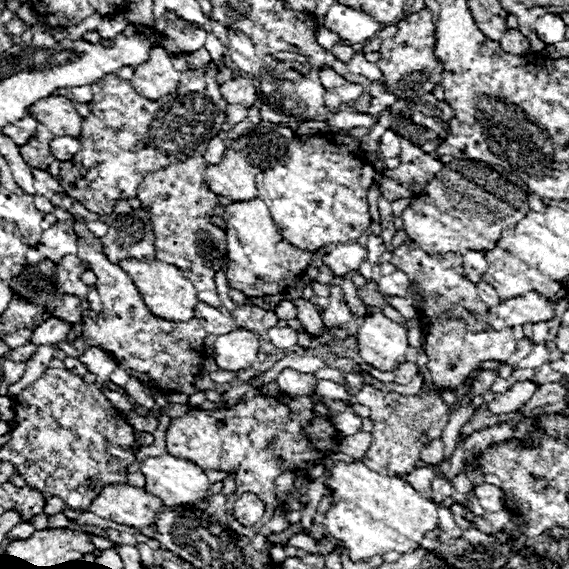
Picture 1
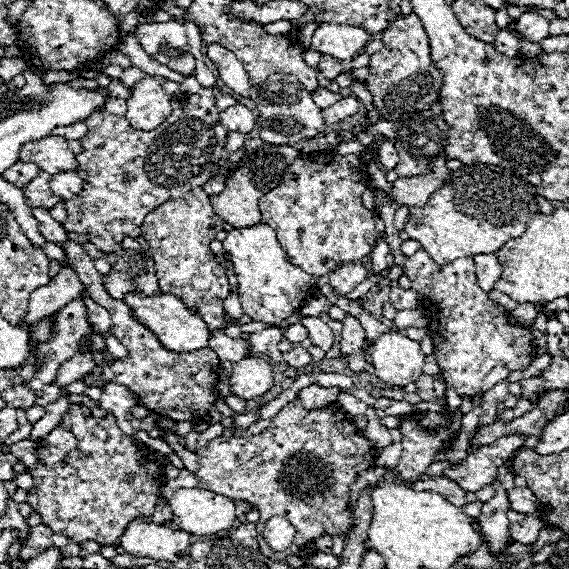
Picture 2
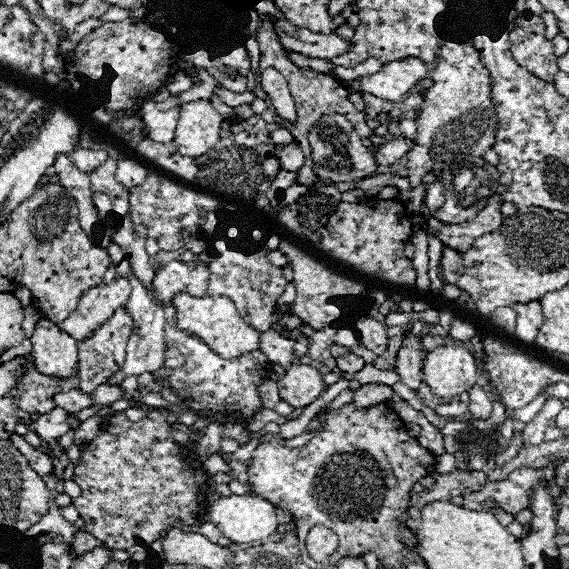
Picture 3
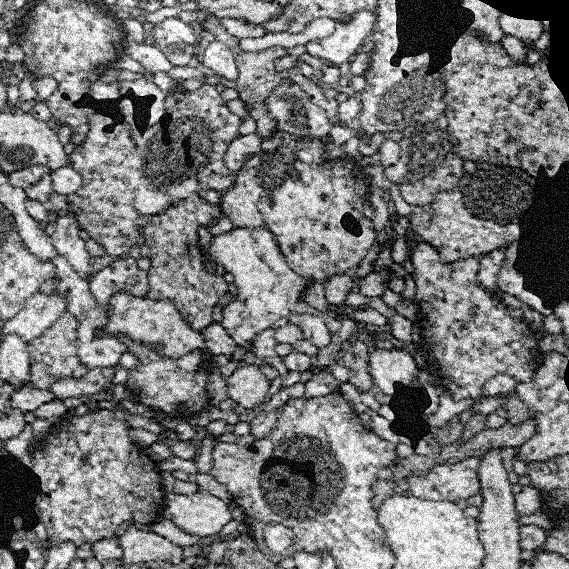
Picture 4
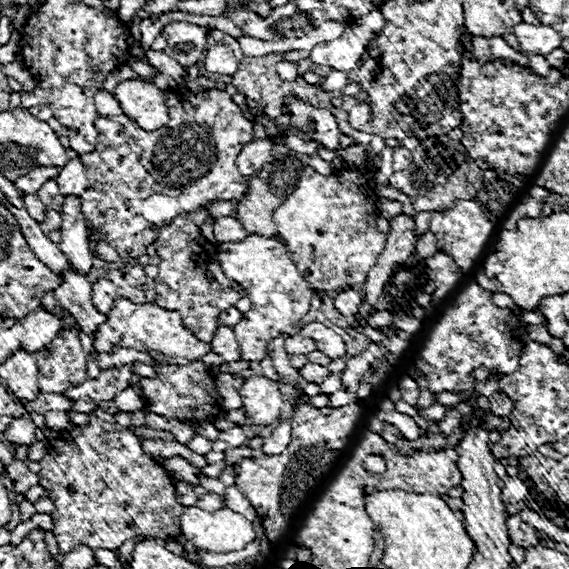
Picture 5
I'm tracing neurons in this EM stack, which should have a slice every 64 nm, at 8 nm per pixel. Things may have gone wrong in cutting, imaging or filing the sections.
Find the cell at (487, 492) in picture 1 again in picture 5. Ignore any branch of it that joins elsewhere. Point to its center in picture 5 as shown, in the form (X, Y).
(515, 489)

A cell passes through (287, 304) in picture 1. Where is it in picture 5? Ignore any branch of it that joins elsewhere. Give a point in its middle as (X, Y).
(300, 346)

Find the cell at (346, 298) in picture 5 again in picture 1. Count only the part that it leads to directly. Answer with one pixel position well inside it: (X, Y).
(350, 256)

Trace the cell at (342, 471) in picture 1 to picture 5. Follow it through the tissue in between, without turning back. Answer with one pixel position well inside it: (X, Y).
(425, 539)

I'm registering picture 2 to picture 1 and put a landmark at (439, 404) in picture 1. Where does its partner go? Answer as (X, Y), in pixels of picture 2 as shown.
(461, 411)

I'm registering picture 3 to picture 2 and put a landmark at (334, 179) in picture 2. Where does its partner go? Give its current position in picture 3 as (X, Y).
(377, 223)

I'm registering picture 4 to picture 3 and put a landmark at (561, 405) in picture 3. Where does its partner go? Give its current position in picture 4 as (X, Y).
(508, 393)

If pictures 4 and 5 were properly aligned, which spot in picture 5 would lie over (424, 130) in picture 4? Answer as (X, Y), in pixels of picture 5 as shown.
(436, 138)

